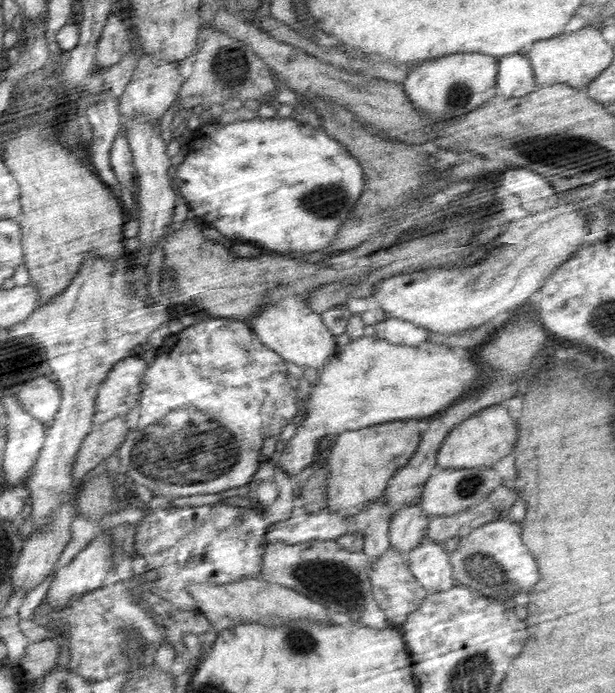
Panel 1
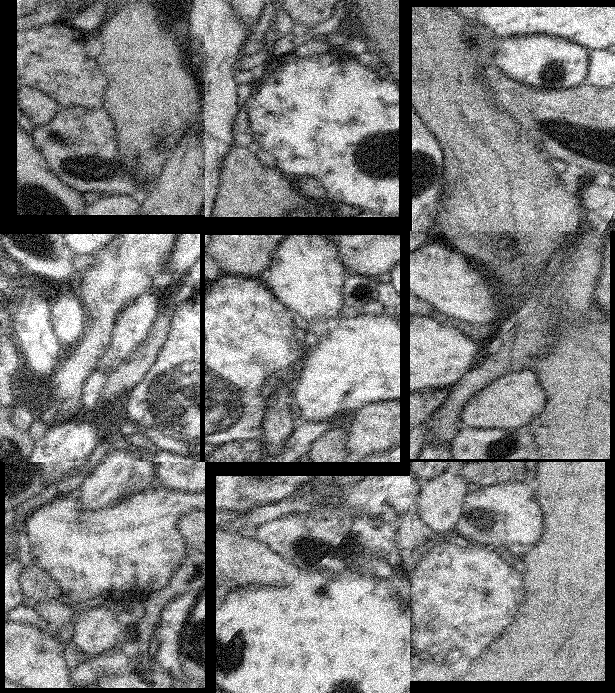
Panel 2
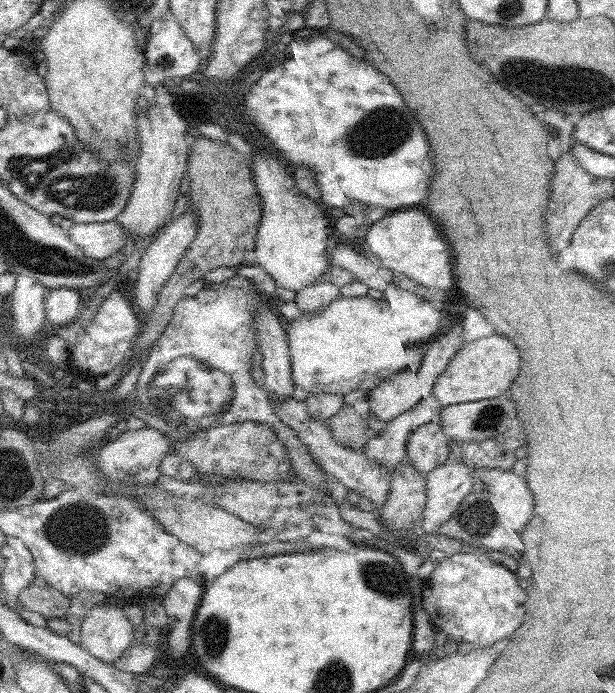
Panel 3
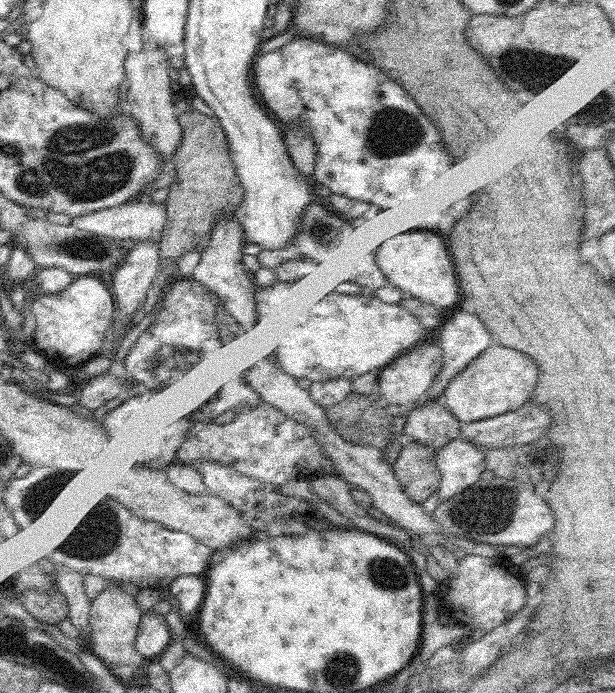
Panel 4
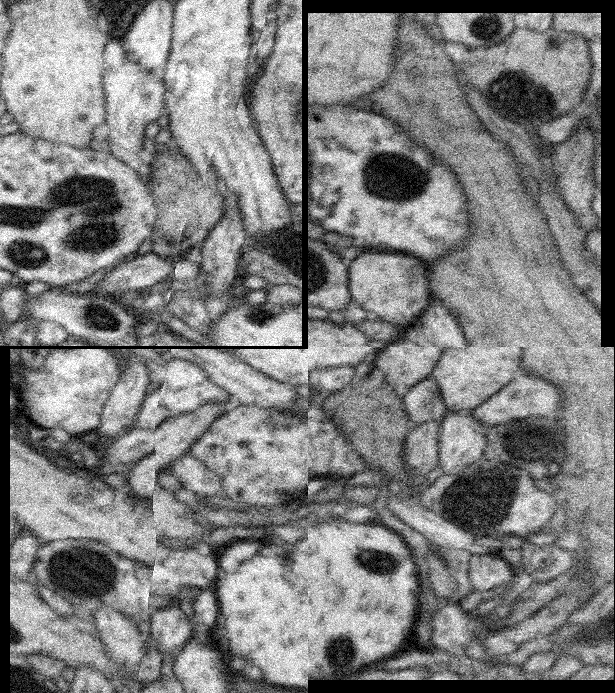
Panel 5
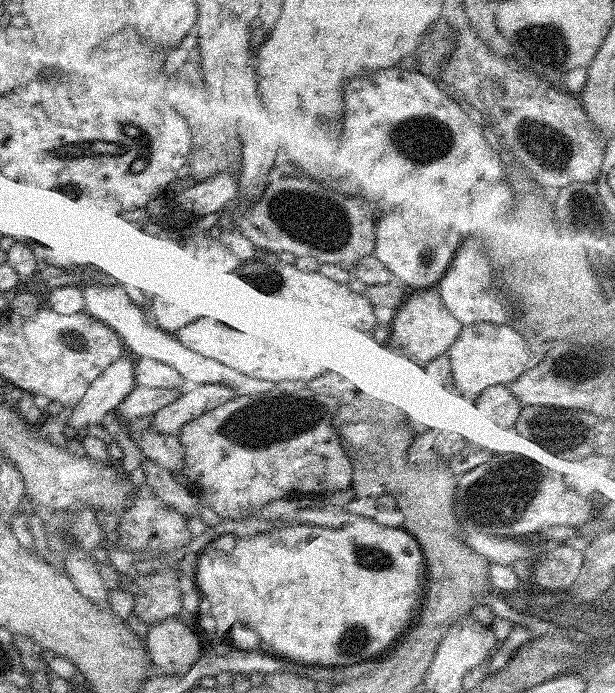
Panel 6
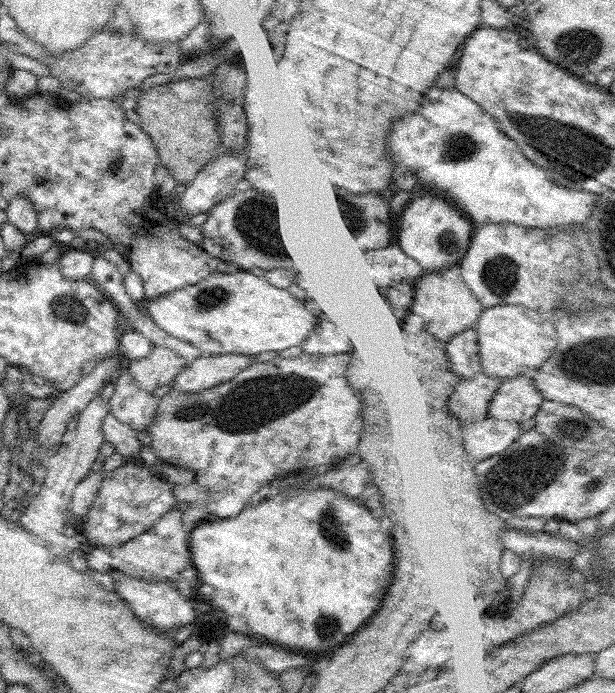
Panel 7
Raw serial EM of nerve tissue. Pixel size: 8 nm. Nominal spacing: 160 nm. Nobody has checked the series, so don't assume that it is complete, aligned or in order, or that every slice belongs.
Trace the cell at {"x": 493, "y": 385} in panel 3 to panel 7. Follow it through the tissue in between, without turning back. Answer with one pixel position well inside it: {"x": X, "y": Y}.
{"x": 513, "y": 339}

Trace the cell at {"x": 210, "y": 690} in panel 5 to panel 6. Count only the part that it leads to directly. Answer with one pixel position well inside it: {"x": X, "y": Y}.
{"x": 171, "y": 646}

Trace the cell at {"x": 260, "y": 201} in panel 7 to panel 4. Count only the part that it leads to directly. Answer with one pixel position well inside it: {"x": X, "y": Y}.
{"x": 325, "y": 239}

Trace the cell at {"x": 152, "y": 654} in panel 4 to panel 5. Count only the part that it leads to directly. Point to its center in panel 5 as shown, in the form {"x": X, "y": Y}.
{"x": 170, "y": 630}

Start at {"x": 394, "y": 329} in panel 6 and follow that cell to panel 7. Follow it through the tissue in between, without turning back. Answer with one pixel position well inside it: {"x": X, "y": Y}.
{"x": 446, "y": 307}

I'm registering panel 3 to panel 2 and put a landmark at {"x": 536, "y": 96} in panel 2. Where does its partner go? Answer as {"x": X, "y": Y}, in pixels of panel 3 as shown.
{"x": 494, "y": 46}

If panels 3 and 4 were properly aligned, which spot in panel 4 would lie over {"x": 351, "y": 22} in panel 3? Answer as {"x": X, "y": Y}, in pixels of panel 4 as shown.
{"x": 348, "y": 23}

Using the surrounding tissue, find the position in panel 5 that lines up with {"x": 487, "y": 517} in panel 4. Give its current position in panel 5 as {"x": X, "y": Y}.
{"x": 479, "y": 510}

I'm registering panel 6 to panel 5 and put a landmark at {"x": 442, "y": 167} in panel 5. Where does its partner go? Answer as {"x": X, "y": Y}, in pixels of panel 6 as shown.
{"x": 459, "y": 128}

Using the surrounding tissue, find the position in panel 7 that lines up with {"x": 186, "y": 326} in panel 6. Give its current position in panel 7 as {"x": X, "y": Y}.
{"x": 174, "y": 305}

